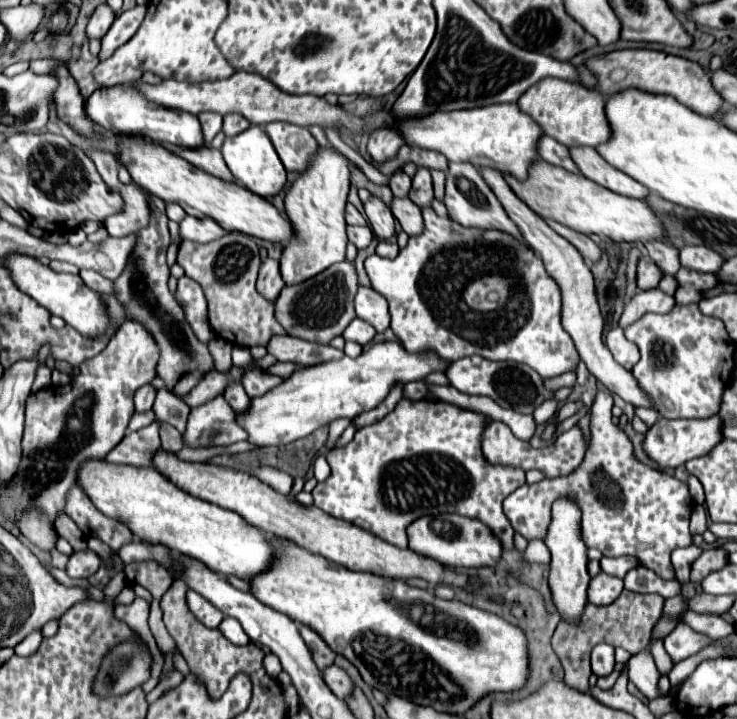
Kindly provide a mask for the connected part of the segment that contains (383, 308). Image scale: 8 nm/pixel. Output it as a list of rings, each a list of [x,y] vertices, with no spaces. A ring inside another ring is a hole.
[[[360,287],[354,305],[356,305],[356,317],[368,321],[378,333],[384,333],[390,327],[388,303],[372,287]]]

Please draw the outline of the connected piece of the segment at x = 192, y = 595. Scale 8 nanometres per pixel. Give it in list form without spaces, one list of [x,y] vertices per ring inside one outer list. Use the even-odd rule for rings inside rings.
[[[188,591],[188,607],[196,615],[196,619],[200,623],[204,623],[206,627],[218,627],[222,623],[222,619],[224,619],[220,609],[216,609],[210,601],[206,601],[196,591]]]

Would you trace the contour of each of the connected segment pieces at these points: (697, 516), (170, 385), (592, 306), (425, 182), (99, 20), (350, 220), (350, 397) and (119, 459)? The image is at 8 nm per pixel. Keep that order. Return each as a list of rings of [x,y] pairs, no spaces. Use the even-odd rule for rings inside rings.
[[[696,505],[690,517],[690,531],[692,535],[696,533],[704,533],[708,529],[708,517],[706,517],[706,509],[702,505]]]
[[[154,195],[148,197],[152,207],[150,225],[138,231],[138,245],[130,257],[128,267],[124,273],[114,281],[116,283],[116,299],[124,305],[128,319],[140,321],[160,345],[160,361],[158,361],[158,375],[166,381],[166,389],[176,397],[186,395],[202,377],[204,373],[214,369],[212,355],[208,345],[202,343],[186,323],[184,311],[176,303],[174,295],[168,291],[168,277],[170,267],[166,263],[166,249],[170,245],[170,231],[168,231],[168,217],[166,217],[166,203]]]
[[[480,169],[480,173],[486,179],[486,183],[492,187],[492,191],[496,193],[500,203],[504,205],[508,217],[520,227],[520,231],[522,231],[524,239],[528,241],[528,245],[544,261],[546,271],[560,285],[560,289],[562,289],[562,325],[570,333],[570,337],[572,337],[572,341],[574,341],[582,361],[586,363],[588,371],[604,387],[608,387],[612,393],[618,393],[624,401],[632,403],[634,407],[652,407],[648,397],[646,397],[646,393],[636,385],[634,375],[630,371],[626,371],[622,365],[618,365],[614,361],[612,353],[608,351],[608,347],[602,343],[604,319],[602,319],[600,309],[598,309],[598,301],[596,301],[596,295],[594,295],[594,279],[592,279],[592,271],[586,265],[586,261],[580,257],[580,253],[574,249],[574,245],[570,245],[552,227],[548,227],[548,223],[540,215],[536,215],[526,203],[522,203],[512,193],[512,189],[508,187],[508,183],[504,181],[504,177],[498,171],[494,171],[494,169]]]
[[[418,169],[416,177],[412,179],[412,191],[410,199],[420,207],[430,207],[434,199],[434,189],[432,189],[432,175],[428,169]]]
[[[102,3],[96,7],[96,11],[92,13],[90,17],[90,23],[88,23],[88,37],[94,39],[94,37],[104,37],[106,31],[110,29],[110,25],[114,23],[116,19],[116,13],[110,9],[108,3]]]
[[[352,203],[346,205],[346,223],[348,225],[368,225],[366,217]]]
[[[396,341],[376,343],[362,351],[356,359],[344,357],[338,361],[296,369],[276,389],[270,389],[264,397],[254,397],[246,411],[236,413],[236,421],[240,421],[240,427],[248,433],[248,443],[252,445],[286,445],[310,435],[338,417],[354,419],[362,411],[374,409],[396,383],[420,381],[428,373],[444,371],[446,367],[448,363],[432,351],[408,353]]]
[[[152,423],[150,427],[144,427],[136,433],[128,433],[120,445],[116,445],[106,459],[110,463],[126,463],[126,465],[136,465],[136,467],[146,467],[152,465],[152,455],[160,449],[160,439],[158,439],[158,423]]]

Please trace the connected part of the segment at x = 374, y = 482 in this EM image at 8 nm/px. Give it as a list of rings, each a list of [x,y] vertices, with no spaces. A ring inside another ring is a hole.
[[[404,397],[384,419],[370,427],[358,429],[346,447],[328,451],[326,459],[332,467],[332,473],[326,481],[314,487],[314,505],[336,519],[344,519],[374,533],[398,549],[408,547],[406,527],[418,517],[426,513],[458,513],[488,525],[504,545],[504,551],[510,551],[514,549],[514,529],[502,511],[502,501],[526,483],[526,473],[524,469],[492,465],[484,459],[482,433],[490,421],[492,419],[488,415],[462,409],[446,401],[412,401]]]

